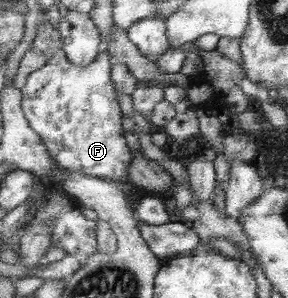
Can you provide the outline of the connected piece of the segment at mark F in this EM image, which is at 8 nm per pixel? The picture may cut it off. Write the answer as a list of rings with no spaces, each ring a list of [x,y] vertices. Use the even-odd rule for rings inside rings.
[[[105,48],[98,58],[88,67],[72,64],[67,53],[62,49],[48,64],[28,76],[23,87],[23,110],[49,149],[57,166],[63,167],[69,174],[80,172],[93,175],[111,182],[124,185],[129,181],[129,165],[133,162],[133,152],[128,148],[127,135],[123,127],[122,111],[116,99],[117,88],[113,82],[113,59]]]

